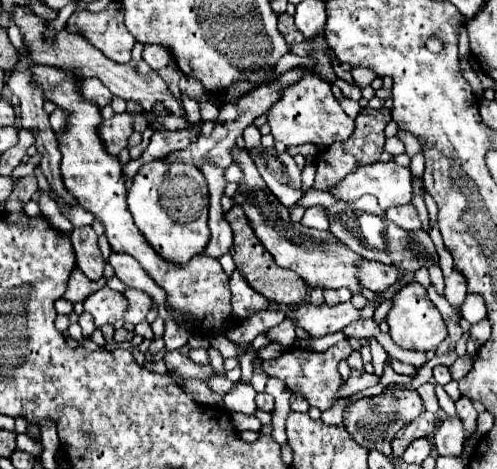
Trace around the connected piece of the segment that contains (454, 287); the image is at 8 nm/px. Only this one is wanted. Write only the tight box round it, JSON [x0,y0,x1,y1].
[444,271,466,309]

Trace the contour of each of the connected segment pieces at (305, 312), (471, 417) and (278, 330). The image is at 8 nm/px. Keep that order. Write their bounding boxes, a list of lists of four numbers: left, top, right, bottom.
[[284,301,374,337],[456,395,478,433],[268,319,296,347]]

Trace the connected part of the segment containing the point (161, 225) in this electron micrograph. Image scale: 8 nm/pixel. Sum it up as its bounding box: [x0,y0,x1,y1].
[126,157,208,263]

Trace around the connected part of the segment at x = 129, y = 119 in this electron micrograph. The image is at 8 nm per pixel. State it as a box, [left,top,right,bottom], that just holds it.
[98,113,134,155]

